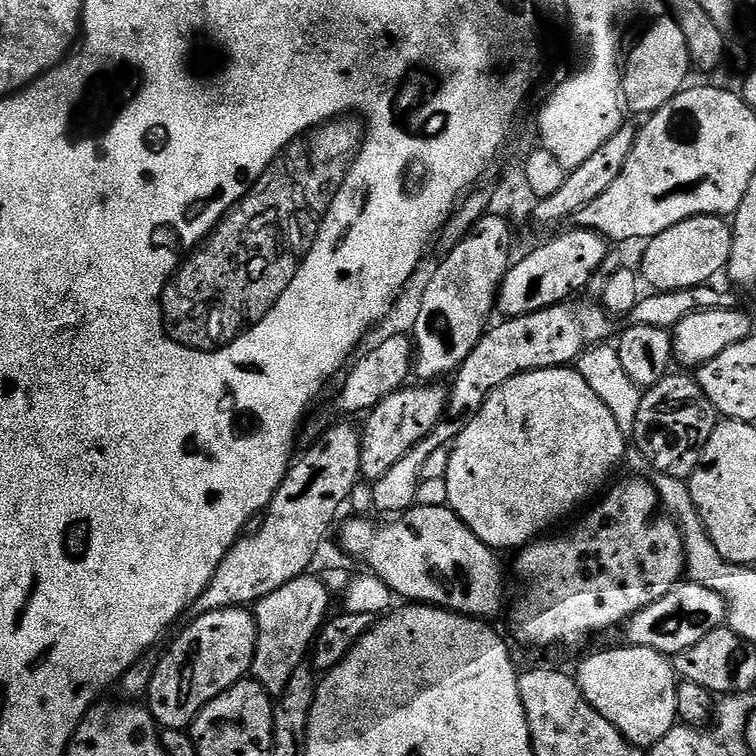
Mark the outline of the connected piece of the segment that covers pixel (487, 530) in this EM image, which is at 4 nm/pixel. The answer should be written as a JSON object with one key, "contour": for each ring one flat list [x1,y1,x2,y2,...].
{"contour":[[575,367,543,368,533,372,524,372,521,376,507,380,501,388,492,389,492,393,488,395,488,400,482,406,480,413,462,429,451,445,448,454,448,473,444,475,442,481,444,492,448,495,447,507,451,508,458,519,489,548,519,550,524,545,532,543,533,540,543,537,547,533,544,531,551,524,558,523,567,512,574,511,587,496,595,497,609,483,608,475,619,466,620,460,622,464,625,459,624,440,626,440,626,434,618,426,618,422,614,422,614,414,610,414,606,402,602,402,602,398,598,398,598,394,594,394,594,390,590,390,590,382,586,382,586,378,582,378,582,374]]}

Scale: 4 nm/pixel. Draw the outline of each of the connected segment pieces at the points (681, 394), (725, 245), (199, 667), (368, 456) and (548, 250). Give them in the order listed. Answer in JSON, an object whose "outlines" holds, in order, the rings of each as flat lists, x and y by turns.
{"outlines":[[[688,374,680,375,684,376,664,376,641,395,638,418,631,435,636,439,635,451,649,465,653,464,659,475,688,480,700,465,700,455,710,434,714,434,718,413,695,379]],[[691,216,689,220,678,222,670,230,658,234,647,241,644,261,638,267,643,283,649,289,661,293,674,292,683,288,707,285,712,279,725,271,730,258,732,229,727,219,719,216]],[[247,607,223,608,202,614,191,621,192,625,173,642,160,657,160,665,146,693,146,707,161,729,187,729,196,715,218,694,249,675,256,649,256,617]],[[424,382,419,386,421,388,397,387,367,413,365,420,368,421,360,432,360,475,365,481,382,478,398,458,405,456,419,440,432,432,432,427,444,415,448,392,440,389,441,385,436,382]],[[569,228,569,232,558,233,553,240,538,245,533,252,526,253,517,264,515,261,509,267,500,283,500,292,496,295,495,311,501,317,525,316,546,310,573,299,589,287,595,272,610,251,609,241,589,228]]]}

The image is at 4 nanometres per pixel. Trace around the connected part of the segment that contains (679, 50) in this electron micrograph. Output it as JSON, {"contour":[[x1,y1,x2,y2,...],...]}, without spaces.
{"contour":[[673,17,658,19,633,48,621,73,621,97,629,113,651,115,679,93,692,70,687,40]]}

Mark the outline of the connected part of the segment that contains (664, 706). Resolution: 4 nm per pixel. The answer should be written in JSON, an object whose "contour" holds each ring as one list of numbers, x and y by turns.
{"contour":[[608,648,588,656,574,672,586,702,640,748,650,750,672,728,677,727,676,689,678,677,673,661,653,648]]}

